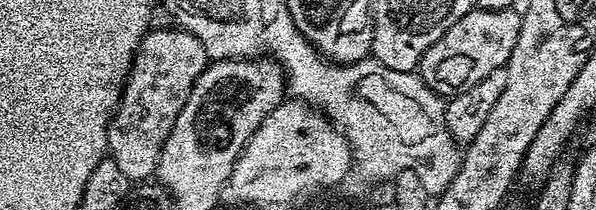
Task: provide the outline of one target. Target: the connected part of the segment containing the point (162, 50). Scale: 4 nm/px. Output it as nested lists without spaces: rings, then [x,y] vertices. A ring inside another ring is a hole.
[[[152,28],[144,35],[140,47],[132,56],[128,78],[120,92],[120,103],[117,104],[108,125],[108,154],[114,164],[118,164],[122,172],[126,172],[129,180],[148,180],[155,175],[162,144],[166,144],[166,136],[170,136],[170,128],[174,128],[174,120],[178,120],[178,112],[182,112],[182,104],[186,104],[190,88],[194,88],[198,76],[202,76],[210,61],[206,48],[202,48],[202,44],[190,31],[183,28],[171,29]]]

